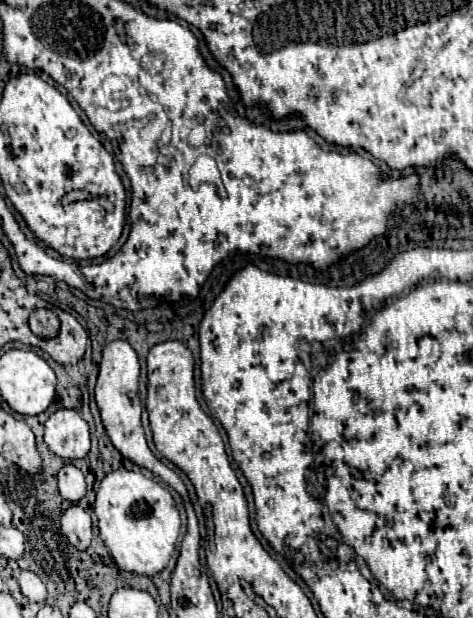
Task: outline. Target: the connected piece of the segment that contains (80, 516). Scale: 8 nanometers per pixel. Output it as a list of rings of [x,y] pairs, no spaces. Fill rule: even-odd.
[[[75,504],[63,512],[61,530],[77,550],[85,550],[91,544],[91,516]]]

